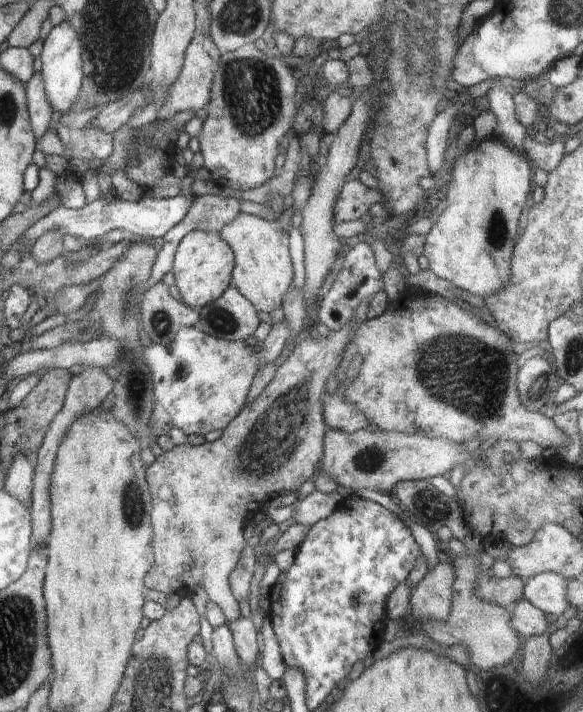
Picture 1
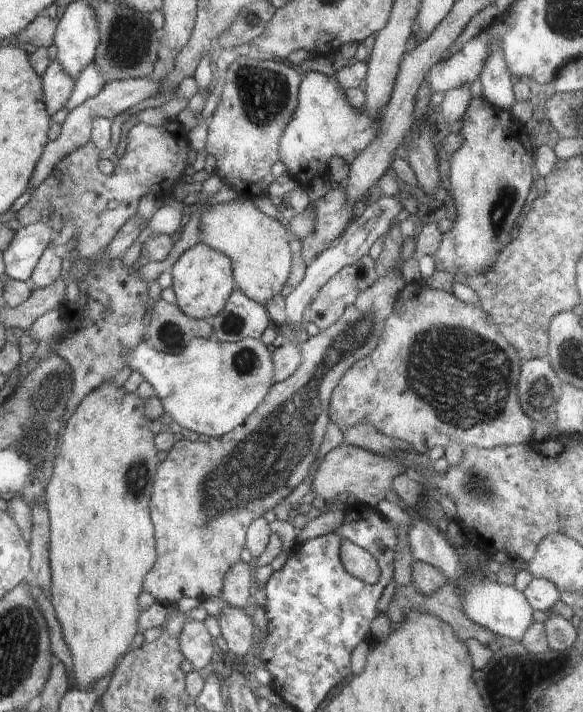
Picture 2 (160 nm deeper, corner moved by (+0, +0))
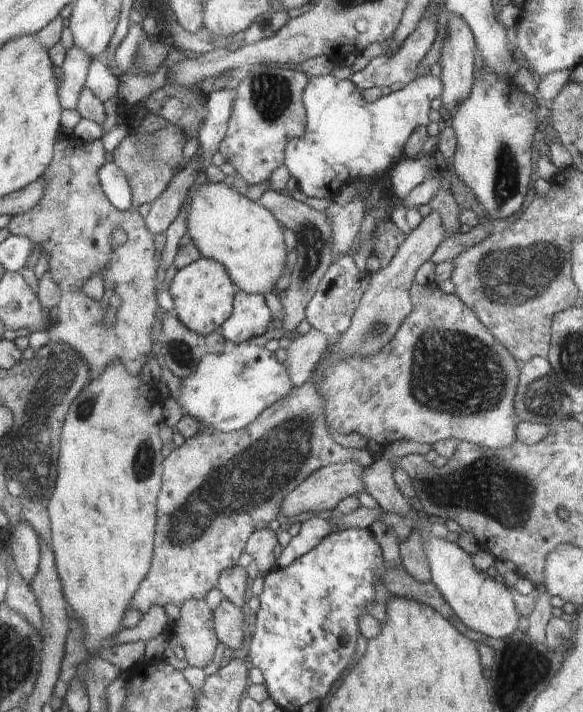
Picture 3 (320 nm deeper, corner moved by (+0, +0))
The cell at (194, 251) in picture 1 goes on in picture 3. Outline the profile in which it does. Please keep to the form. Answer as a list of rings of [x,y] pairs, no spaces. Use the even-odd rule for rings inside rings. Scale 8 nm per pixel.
[[[206,257],[195,260],[187,267],[178,269],[168,287],[174,302],[173,314],[186,328],[199,335],[218,332],[233,314],[234,294],[236,294],[234,285],[222,263]]]

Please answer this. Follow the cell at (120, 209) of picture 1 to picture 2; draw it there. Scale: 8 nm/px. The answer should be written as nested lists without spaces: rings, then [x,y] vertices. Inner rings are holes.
[[[48,221],[21,226],[2,252],[6,275],[24,282],[31,278],[35,264],[54,237],[55,232]]]

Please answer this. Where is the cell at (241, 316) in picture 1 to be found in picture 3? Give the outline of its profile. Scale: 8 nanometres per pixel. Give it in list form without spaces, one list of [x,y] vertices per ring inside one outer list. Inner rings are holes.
[[[238,291],[234,299],[233,314],[220,328],[225,340],[240,344],[262,336],[272,322],[272,314],[265,295]]]

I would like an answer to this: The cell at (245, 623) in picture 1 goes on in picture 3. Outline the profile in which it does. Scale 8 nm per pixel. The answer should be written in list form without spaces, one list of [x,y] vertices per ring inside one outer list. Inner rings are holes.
[[[222,599],[213,610],[214,630],[219,642],[224,646],[236,648],[242,646],[244,640],[244,614],[239,606],[228,599]]]

